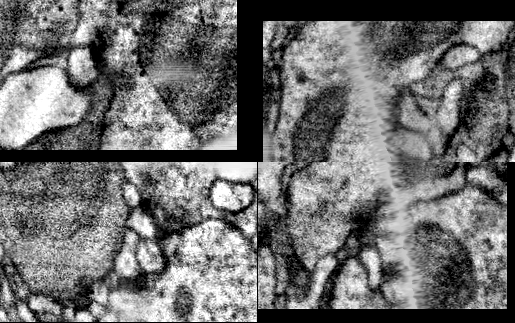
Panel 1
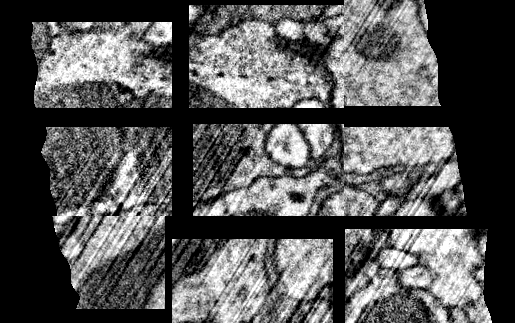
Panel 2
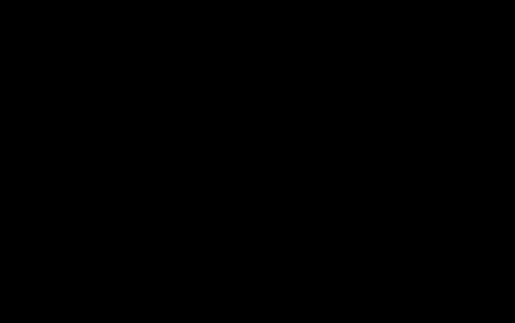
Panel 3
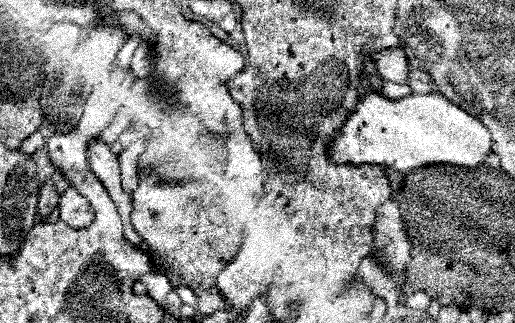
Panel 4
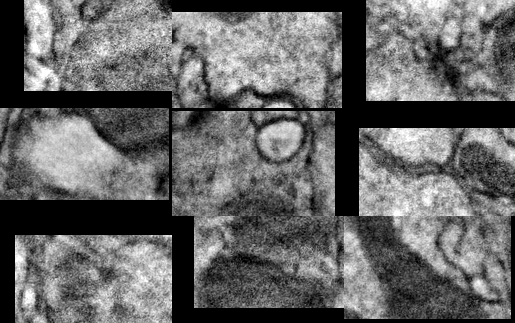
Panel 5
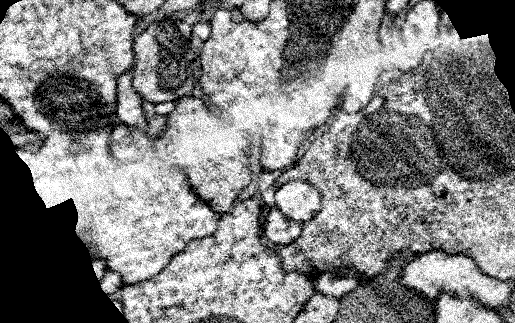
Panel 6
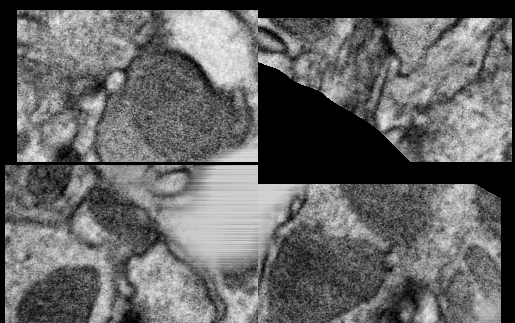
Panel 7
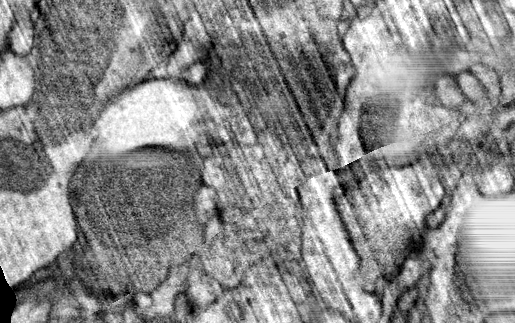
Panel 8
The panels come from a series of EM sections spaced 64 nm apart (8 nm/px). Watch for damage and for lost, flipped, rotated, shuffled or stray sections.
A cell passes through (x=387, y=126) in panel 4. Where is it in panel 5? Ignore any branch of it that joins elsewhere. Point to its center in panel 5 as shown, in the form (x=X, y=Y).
(x=68, y=153)

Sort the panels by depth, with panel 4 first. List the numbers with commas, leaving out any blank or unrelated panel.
4, 8, 7, 1, 2, 5, 6

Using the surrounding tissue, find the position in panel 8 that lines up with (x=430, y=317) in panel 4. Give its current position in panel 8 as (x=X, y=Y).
(x=132, y=316)

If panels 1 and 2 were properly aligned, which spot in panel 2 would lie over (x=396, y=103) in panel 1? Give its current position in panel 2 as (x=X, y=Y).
(x=180, y=320)

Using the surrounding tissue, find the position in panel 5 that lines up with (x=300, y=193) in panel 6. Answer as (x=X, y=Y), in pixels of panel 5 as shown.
(x=285, y=144)

